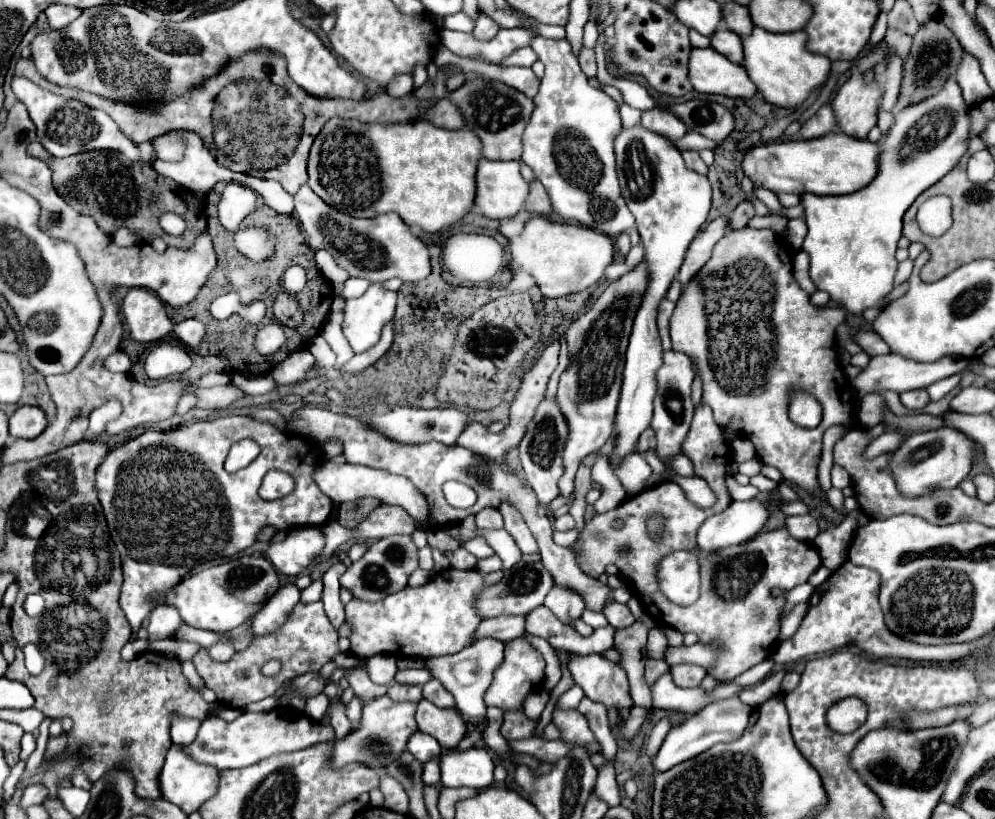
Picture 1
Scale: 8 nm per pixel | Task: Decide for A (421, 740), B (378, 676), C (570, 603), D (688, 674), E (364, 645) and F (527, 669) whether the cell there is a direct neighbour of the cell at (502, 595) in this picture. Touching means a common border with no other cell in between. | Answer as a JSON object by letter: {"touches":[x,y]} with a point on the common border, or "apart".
{"A":"apart","B":"apart","C":{"touches":[547,593]},"D":"apart","E":{"touches":[479,590]},"F":"apart"}

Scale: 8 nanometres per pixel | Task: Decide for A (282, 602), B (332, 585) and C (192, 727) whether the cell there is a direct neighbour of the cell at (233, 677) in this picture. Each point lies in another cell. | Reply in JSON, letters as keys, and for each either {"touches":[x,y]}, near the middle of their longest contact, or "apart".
{"A":{"touches":[281,626]},"B":{"touches":[327,616]},"C":"apart"}

